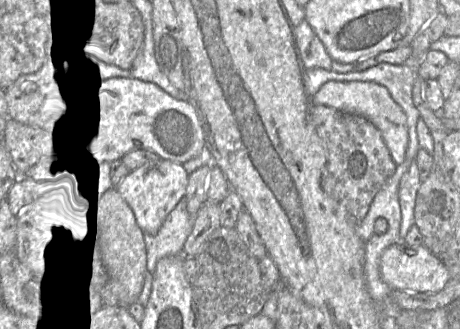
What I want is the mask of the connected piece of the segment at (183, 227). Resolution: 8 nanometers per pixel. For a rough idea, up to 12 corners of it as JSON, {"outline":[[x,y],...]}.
{"outline":[[183,198],[156,234],[143,233],[147,270],[142,294],[150,297],[157,262],[183,254],[194,217]]}

